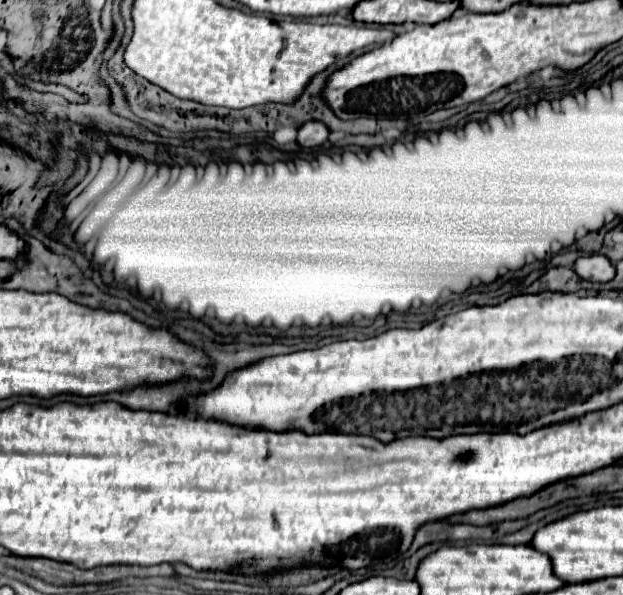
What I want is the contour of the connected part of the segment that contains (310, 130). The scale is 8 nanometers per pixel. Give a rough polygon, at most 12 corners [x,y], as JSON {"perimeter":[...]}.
{"perimeter":[[322,122],[298,128],[296,142],[302,148],[320,146],[328,138]]}

